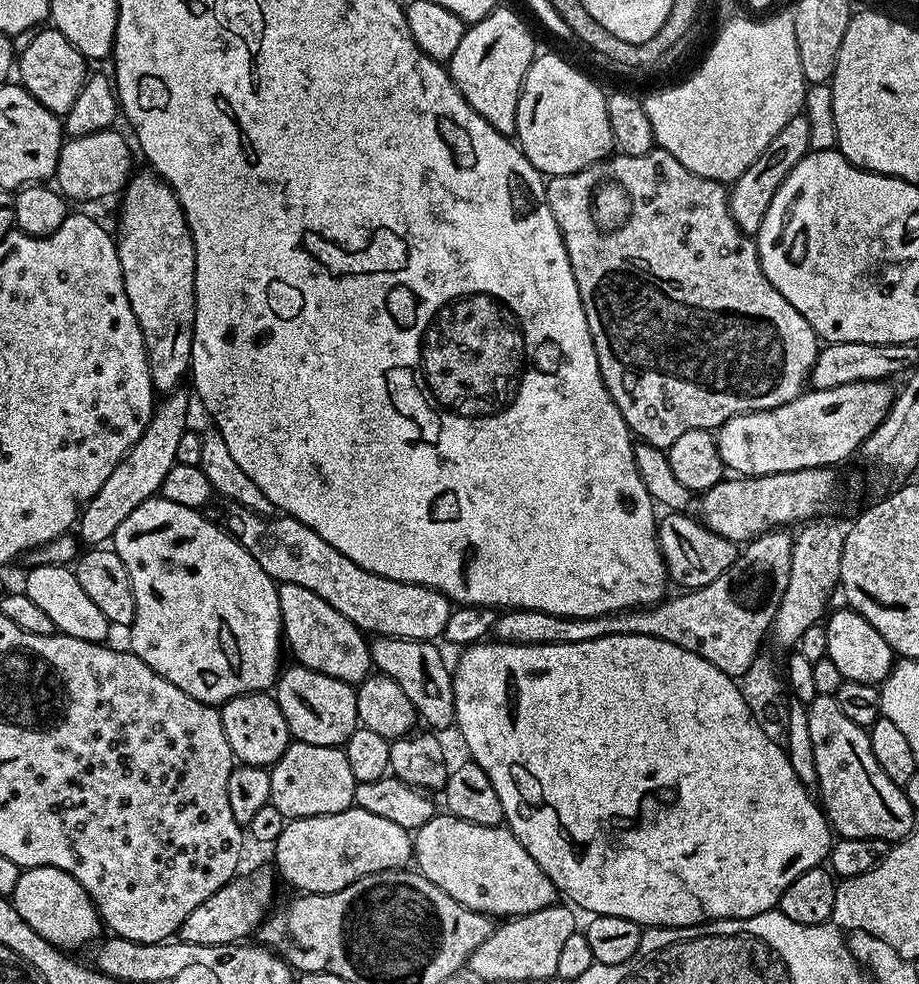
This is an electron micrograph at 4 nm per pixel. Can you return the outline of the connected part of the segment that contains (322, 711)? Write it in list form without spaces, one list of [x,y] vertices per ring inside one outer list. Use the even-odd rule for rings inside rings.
[[[303,666],[291,667],[283,669],[282,675],[274,685],[274,699],[286,718],[289,733],[296,740],[310,742],[314,746],[330,746],[334,748],[347,744],[350,734],[358,727],[360,718],[358,706],[356,705],[356,688],[338,678],[330,678],[326,674],[315,672]]]

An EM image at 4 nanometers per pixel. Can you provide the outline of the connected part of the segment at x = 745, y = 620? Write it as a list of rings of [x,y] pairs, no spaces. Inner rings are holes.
[[[791,531],[784,534],[766,534],[765,536],[757,536],[756,539],[747,541],[745,550],[737,559],[736,563],[730,565],[721,576],[714,578],[714,582],[710,582],[701,588],[694,588],[685,591],[684,596],[676,596],[665,598],[660,603],[653,605],[651,608],[642,608],[631,612],[613,612],[611,616],[599,616],[598,618],[566,618],[565,616],[555,616],[554,614],[542,614],[538,610],[526,610],[525,608],[517,608],[515,610],[505,611],[497,617],[496,623],[492,625],[490,632],[497,641],[505,644],[569,644],[570,642],[590,642],[594,638],[602,638],[603,636],[613,636],[614,634],[638,634],[639,636],[653,636],[659,640],[670,642],[674,646],[682,646],[682,650],[690,650],[694,654],[698,654],[698,658],[706,658],[706,662],[710,662],[714,666],[718,666],[718,670],[722,670],[726,675],[739,678],[746,670],[750,670],[750,666],[755,662],[757,656],[761,655],[762,648],[760,643],[764,640],[764,635],[768,636],[770,629],[775,622],[775,614],[779,609],[779,603],[782,602],[782,596],[786,593],[787,582],[790,579],[791,570],[791,552],[793,545],[793,533]]]

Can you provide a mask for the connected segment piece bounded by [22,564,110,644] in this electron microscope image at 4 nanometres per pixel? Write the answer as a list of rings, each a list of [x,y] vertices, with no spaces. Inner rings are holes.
[[[42,564],[29,567],[28,577],[22,584],[22,591],[41,608],[42,614],[50,618],[57,633],[73,636],[91,644],[104,644],[107,641],[110,625],[106,614],[98,610],[98,605],[82,590],[75,571],[62,564]]]

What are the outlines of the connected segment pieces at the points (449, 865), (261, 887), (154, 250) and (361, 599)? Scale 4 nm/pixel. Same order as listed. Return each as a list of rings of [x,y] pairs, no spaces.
[[[451,814],[432,816],[426,826],[415,829],[414,864],[421,876],[434,882],[438,890],[446,890],[454,902],[489,918],[515,918],[534,914],[534,910],[548,908],[558,900],[556,885],[540,869],[538,862],[530,858],[522,842],[518,842],[512,829],[507,826],[478,826]]]
[[[256,874],[252,878],[235,879],[220,888],[206,903],[196,907],[180,928],[179,939],[186,944],[226,945],[241,943],[259,929],[268,918],[274,903],[274,880],[268,874]]]
[[[152,168],[133,171],[116,193],[111,201],[116,226],[110,235],[130,310],[134,310],[138,326],[142,326],[153,373],[160,377],[178,371],[194,356],[200,249],[192,217],[183,207],[168,208],[169,181]]]
[[[220,498],[217,501],[206,515],[206,523],[214,530],[234,536],[273,580],[314,590],[318,598],[334,606],[338,614],[354,622],[365,633],[429,642],[443,637],[454,604],[438,590],[427,588],[424,584],[407,584],[382,578],[350,562],[346,554],[334,550],[330,542],[322,539],[314,526],[297,516],[264,514],[260,512],[262,510],[243,504],[240,500]]]

